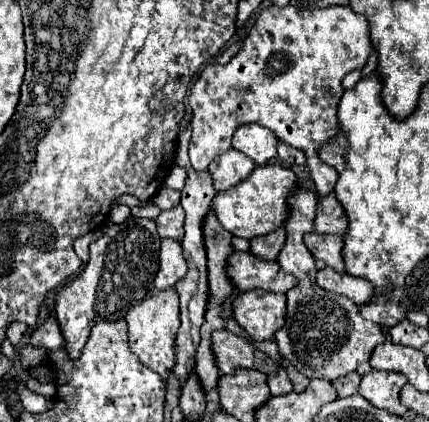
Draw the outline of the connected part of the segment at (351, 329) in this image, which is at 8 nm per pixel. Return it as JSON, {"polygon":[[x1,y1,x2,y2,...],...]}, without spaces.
{"polygon":[[299,189,291,197,291,213,285,221,287,241,277,261,279,265,299,279,297,287,287,293,287,319,285,325,275,333,279,353,305,377,309,379,337,379,357,369,359,363,367,361,377,345,385,341,381,325,361,317,359,307,337,293,329,293,315,283,315,259,303,243,303,235,313,233,317,197,311,191]]}

